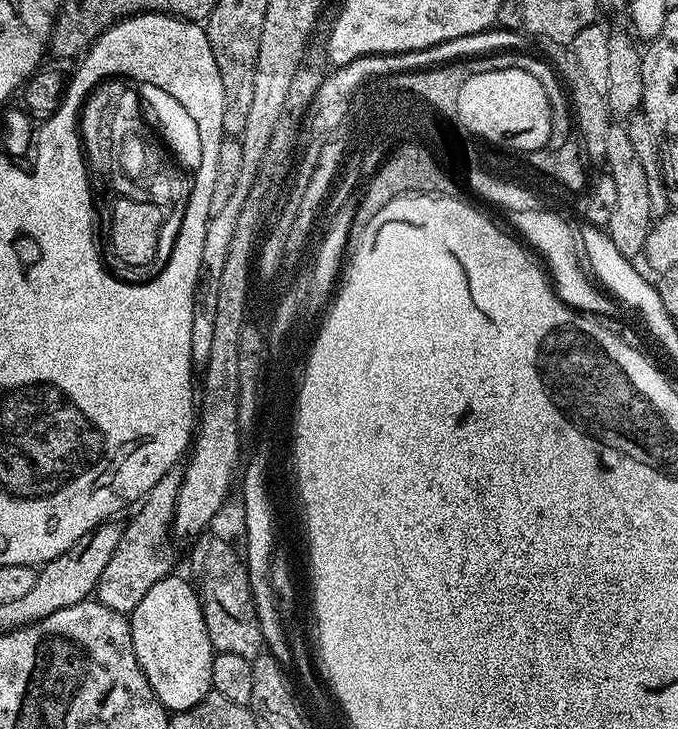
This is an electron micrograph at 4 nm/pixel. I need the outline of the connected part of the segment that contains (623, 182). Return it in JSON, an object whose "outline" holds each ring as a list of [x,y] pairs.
{"outline":[[[613,126],[610,134],[606,134],[606,159],[608,172],[614,178],[614,187],[618,193],[618,202],[610,214],[606,231],[610,242],[614,242],[618,254],[622,254],[627,260],[635,261],[643,253],[654,217],[650,210],[650,186],[646,178],[646,170],[642,170],[642,165],[638,162],[627,127]]]}

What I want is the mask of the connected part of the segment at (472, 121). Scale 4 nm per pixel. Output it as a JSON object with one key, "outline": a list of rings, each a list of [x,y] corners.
{"outline":[[[490,70],[484,74],[475,75],[467,79],[460,91],[460,107],[462,123],[468,124],[470,129],[480,131],[492,140],[506,142],[513,153],[527,154],[545,147],[550,138],[550,101],[541,83],[532,74],[523,70]]]}

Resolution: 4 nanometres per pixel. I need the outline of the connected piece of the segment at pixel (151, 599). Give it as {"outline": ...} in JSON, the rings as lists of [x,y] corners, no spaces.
{"outline":[[[169,574],[162,577],[150,590],[146,590],[146,598],[138,602],[136,609],[130,613],[132,625],[132,641],[134,642],[134,654],[154,690],[154,694],[164,703],[169,713],[190,710],[202,698],[212,691],[212,658],[214,649],[204,621],[204,606],[201,597],[177,574]]]}

